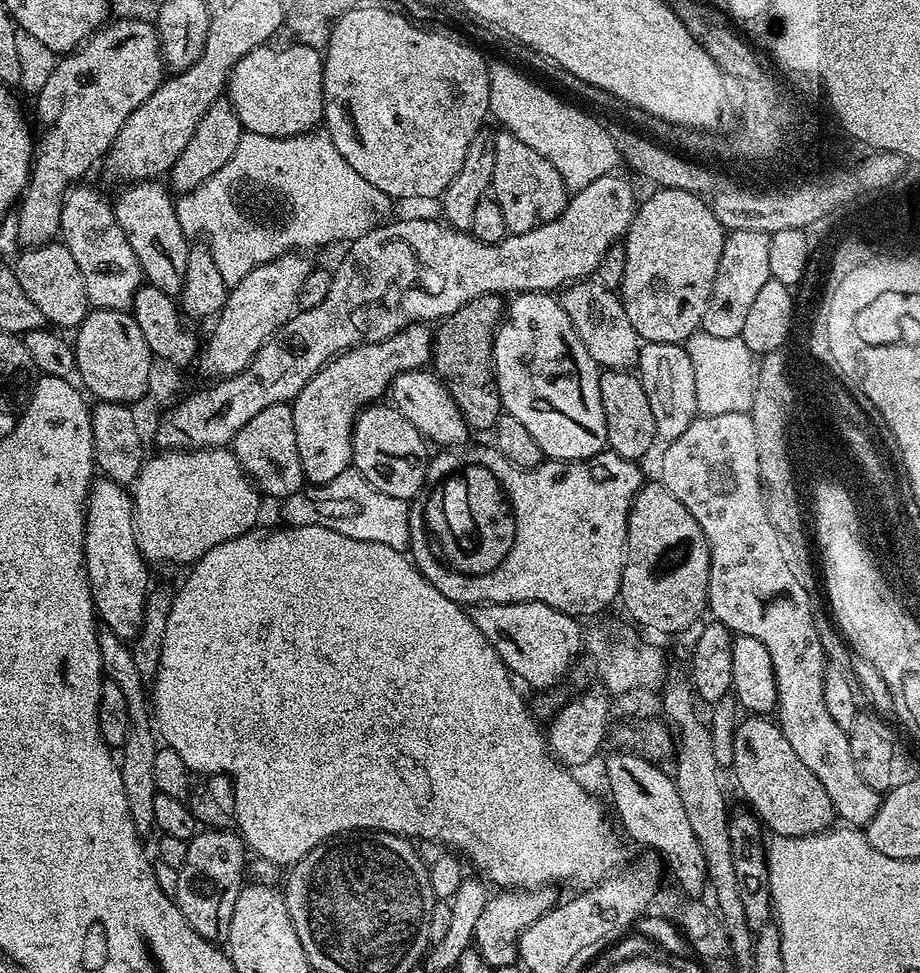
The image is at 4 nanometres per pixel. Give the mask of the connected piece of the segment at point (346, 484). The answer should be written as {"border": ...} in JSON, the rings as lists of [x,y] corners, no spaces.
{"border":[[[355,470],[338,474],[338,478],[329,484],[308,486],[293,496],[283,497],[281,504],[284,505],[280,508],[280,516],[285,525],[301,528],[307,524],[317,524],[338,530],[338,534],[346,534],[346,538],[378,542],[402,553],[409,551],[410,526],[413,522],[413,517],[408,516],[409,501],[382,494],[382,490],[370,486],[362,473]]]}

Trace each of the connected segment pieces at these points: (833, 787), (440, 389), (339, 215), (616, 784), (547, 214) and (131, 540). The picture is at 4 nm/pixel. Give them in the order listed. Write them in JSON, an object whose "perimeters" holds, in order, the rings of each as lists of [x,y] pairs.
{"perimeters":[[[[739,412],[738,414],[714,414],[713,416],[697,415],[696,419],[690,422],[690,426],[686,426],[683,434],[678,434],[678,438],[667,441],[665,448],[668,449],[660,456],[659,479],[668,487],[670,494],[674,494],[674,498],[678,498],[678,502],[682,502],[682,506],[686,506],[686,510],[690,510],[690,514],[694,514],[698,526],[702,526],[702,534],[706,534],[706,542],[712,551],[710,554],[710,582],[708,583],[707,607],[710,616],[712,612],[711,619],[715,623],[729,628],[736,636],[758,638],[758,642],[762,642],[762,646],[766,646],[766,650],[770,654],[770,662],[774,666],[774,678],[776,679],[775,715],[778,717],[782,734],[786,734],[786,742],[790,742],[790,747],[794,749],[794,754],[798,754],[798,758],[802,758],[802,763],[813,772],[814,778],[818,778],[818,782],[822,782],[822,786],[825,788],[826,794],[830,797],[830,802],[834,806],[837,817],[845,825],[863,829],[872,821],[874,814],[878,814],[882,796],[879,791],[871,789],[866,784],[865,779],[862,778],[862,775],[859,774],[858,767],[855,766],[854,757],[851,754],[849,733],[842,726],[838,726],[838,722],[834,722],[834,718],[830,718],[830,713],[826,711],[826,701],[824,701],[822,695],[826,657],[822,650],[822,638],[818,638],[818,626],[814,622],[814,605],[812,605],[811,598],[808,597],[807,590],[804,589],[803,582],[796,577],[796,572],[792,569],[791,562],[784,557],[785,541],[779,540],[774,528],[770,526],[770,518],[766,514],[764,489],[760,487],[760,471],[758,470],[758,438],[754,438],[754,422],[751,415],[746,412]]],[[[415,368],[403,372],[392,379],[390,385],[391,403],[408,419],[425,441],[439,446],[441,449],[453,446],[464,446],[469,443],[470,429],[464,415],[458,410],[454,398],[449,394],[447,386],[437,377],[435,371]]],[[[312,130],[297,136],[244,132],[238,142],[238,150],[234,150],[234,158],[230,158],[218,174],[206,178],[202,186],[183,193],[175,205],[184,235],[206,241],[225,284],[229,286],[242,282],[250,270],[279,256],[308,250],[304,248],[320,248],[335,240],[356,240],[371,228],[385,223],[393,215],[394,207],[389,196],[370,186],[370,182],[366,182],[366,178],[362,178],[362,174],[358,174],[358,170],[354,170],[342,154],[338,154],[338,146],[334,146],[324,130]]],[[[631,751],[612,752],[605,762],[608,771],[608,788],[612,791],[612,804],[616,807],[615,819],[619,827],[628,831],[632,840],[645,844],[645,849],[659,854],[676,884],[685,892],[685,897],[700,898],[709,887],[706,858],[702,858],[702,846],[690,830],[690,818],[678,798],[675,779],[663,772],[659,763],[646,760]]],[[[503,130],[494,136],[494,178],[490,196],[498,202],[502,218],[506,218],[506,226],[512,234],[534,230],[558,218],[570,199],[568,187],[562,182],[558,170],[554,170],[538,150],[530,150],[526,142],[518,142],[514,134]]],[[[100,478],[88,489],[88,503],[84,518],[84,565],[88,571],[92,601],[96,607],[99,623],[118,638],[126,642],[135,641],[142,626],[146,598],[150,594],[150,588],[148,588],[150,564],[140,553],[140,547],[136,545],[136,509],[129,489],[123,484],[115,484],[112,480]]]]}

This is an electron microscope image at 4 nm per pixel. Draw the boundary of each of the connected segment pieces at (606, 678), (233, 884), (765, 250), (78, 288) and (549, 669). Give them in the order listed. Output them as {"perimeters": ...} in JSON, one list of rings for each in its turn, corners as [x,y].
{"perimeters":[[[[631,623],[624,624],[608,624],[605,628],[596,628],[592,633],[586,636],[586,656],[588,652],[588,664],[592,667],[594,675],[600,679],[599,686],[605,693],[611,694],[613,697],[619,698],[628,692],[639,692],[641,690],[659,689],[661,685],[669,679],[668,676],[668,660],[664,657],[665,649],[648,645],[641,638],[639,631]]],[[[224,828],[197,831],[194,839],[188,841],[186,862],[179,868],[175,902],[193,930],[213,942],[227,941],[230,918],[234,918],[234,902],[238,902],[238,894],[246,884],[246,845],[235,831],[232,832]]],[[[738,230],[725,235],[722,258],[718,258],[718,274],[714,278],[702,325],[706,334],[714,334],[717,338],[734,338],[740,334],[758,290],[762,290],[762,286],[772,279],[768,238],[769,233],[758,230]]],[[[62,242],[43,244],[37,248],[21,251],[19,254],[21,256],[14,260],[14,267],[18,286],[22,286],[22,290],[26,290],[26,298],[30,298],[30,302],[34,302],[34,306],[38,306],[38,310],[42,310],[44,319],[49,325],[60,330],[79,328],[89,314],[90,305],[86,286],[82,282],[82,270],[78,270],[78,262],[74,262],[74,254],[70,254],[70,250]]],[[[533,600],[517,604],[481,604],[471,609],[470,615],[513,677],[517,681],[525,680],[532,688],[552,690],[548,688],[554,687],[571,670],[579,652],[581,655],[581,621],[562,614],[562,610],[554,610],[554,606]]]]}

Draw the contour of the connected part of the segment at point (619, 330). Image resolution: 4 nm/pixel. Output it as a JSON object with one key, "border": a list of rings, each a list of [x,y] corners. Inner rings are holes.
{"border":[[[585,278],[563,289],[562,303],[570,322],[574,322],[574,330],[578,330],[578,338],[582,338],[582,346],[590,350],[590,358],[594,358],[597,366],[604,370],[637,367],[642,341],[634,326],[630,326],[624,303],[613,289],[602,286],[595,279]]]}

